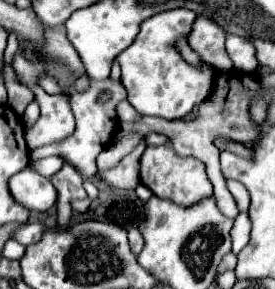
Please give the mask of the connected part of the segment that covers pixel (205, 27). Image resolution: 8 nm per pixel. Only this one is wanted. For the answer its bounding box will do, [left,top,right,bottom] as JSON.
[188,16,232,72]

